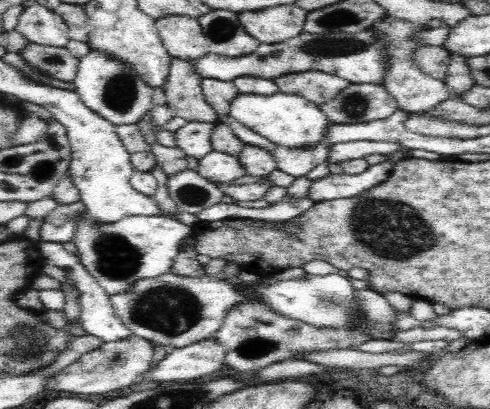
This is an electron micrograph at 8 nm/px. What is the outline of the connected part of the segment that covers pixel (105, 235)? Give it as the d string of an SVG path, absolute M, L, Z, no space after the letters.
M86 215L78 218L78 229L72 240L80 254L81 264L87 272L103 287L107 295L117 295L129 291L129 287L135 282L154 279L166 275L172 271L174 260L177 258L180 244L185 237L192 236L192 227L180 223L176 219L158 215L129 215L115 224L95 224L93 220L87 220Z

